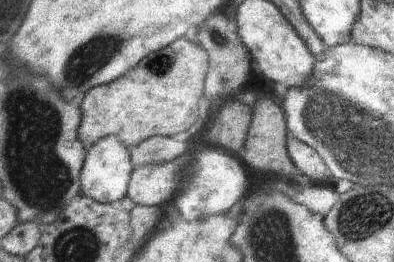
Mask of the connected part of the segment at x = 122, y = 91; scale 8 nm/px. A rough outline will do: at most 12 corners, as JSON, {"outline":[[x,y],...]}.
{"outline":[[185,37],[80,101],[87,150],[188,130],[208,53]]}

